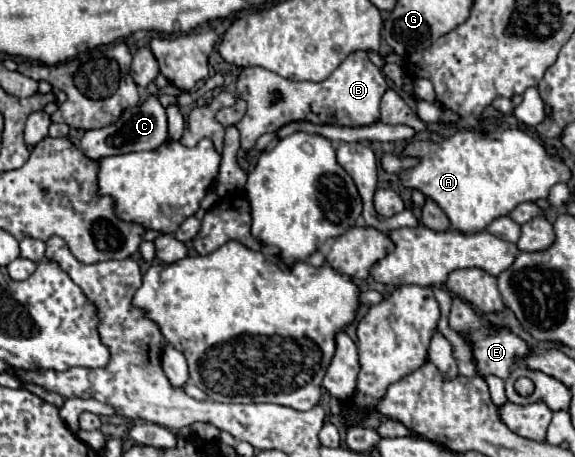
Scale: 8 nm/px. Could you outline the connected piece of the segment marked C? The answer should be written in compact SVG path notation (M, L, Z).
M162 91L156 95L150 95L146 101L140 105L134 105L124 111L124 117L118 117L114 123L100 127L100 129L90 129L82 135L80 139L80 149L86 157L98 161L104 157L112 155L124 155L124 153L134 153L134 151L150 151L162 145L168 139L168 127L166 127L166 111L160 103Z

